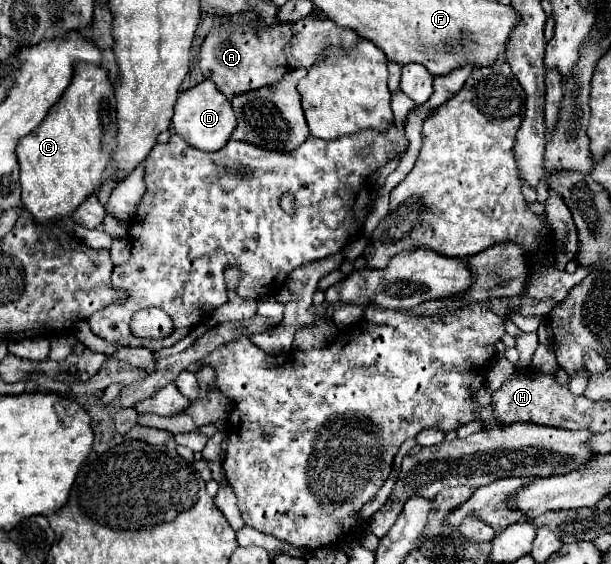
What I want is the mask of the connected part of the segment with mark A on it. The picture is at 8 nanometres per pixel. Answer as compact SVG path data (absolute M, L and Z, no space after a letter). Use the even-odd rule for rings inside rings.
M291 23L259 31L255 31L253 25L247 27L219 25L209 31L209 35L201 45L201 59L199 59L201 73L205 75L205 79L211 79L227 99L259 87L275 85L291 69L285 55L285 47L289 45L291 37L293 37Z

